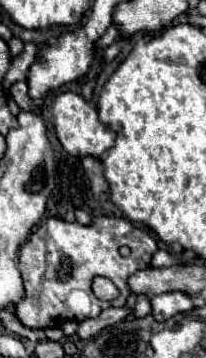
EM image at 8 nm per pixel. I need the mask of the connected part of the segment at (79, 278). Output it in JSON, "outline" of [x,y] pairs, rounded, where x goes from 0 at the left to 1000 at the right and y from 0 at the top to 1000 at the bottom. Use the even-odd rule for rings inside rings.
{"outline":[[[243,606],[223,628],[165,640],[146,668],[92,696],[87,746],[102,757],[121,827],[78,858],[78,885],[155,919],[223,919],[223,913],[291,913],[311,897],[398,897],[398,880],[359,880],[350,863],[320,852],[320,830],[350,807],[398,807],[447,835],[447,869],[437,885],[466,885],[485,869],[524,858],[592,858],[612,852],[612,830],[631,824],[621,807],[621,774],[660,757],[728,746],[728,723],[757,707],[767,684],[757,673],[699,645],[650,634],[631,617],[592,606],[456,606],[447,628],[388,628],[388,623],[320,623],[301,612]],[[583,690],[621,690],[631,712],[592,718]],[[243,707],[243,723],[233,723]],[[184,751],[184,779],[175,779]],[[456,774],[515,774],[534,779],[573,813],[583,830],[563,841],[485,841],[447,818],[447,779]],[[165,846],[165,852],[126,852]]]}

